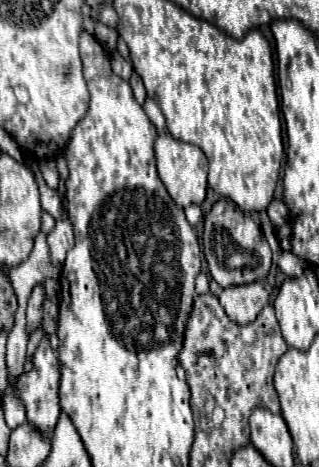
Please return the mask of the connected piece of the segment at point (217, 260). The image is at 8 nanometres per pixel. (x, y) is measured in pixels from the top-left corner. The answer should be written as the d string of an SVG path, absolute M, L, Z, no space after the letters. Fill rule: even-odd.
M227 200L219 204L219 215L215 220L217 224L213 222L213 208L211 208L211 212L205 216L203 252L205 252L213 280L219 282L221 288L265 280L271 268L271 250L260 226L249 215Z

